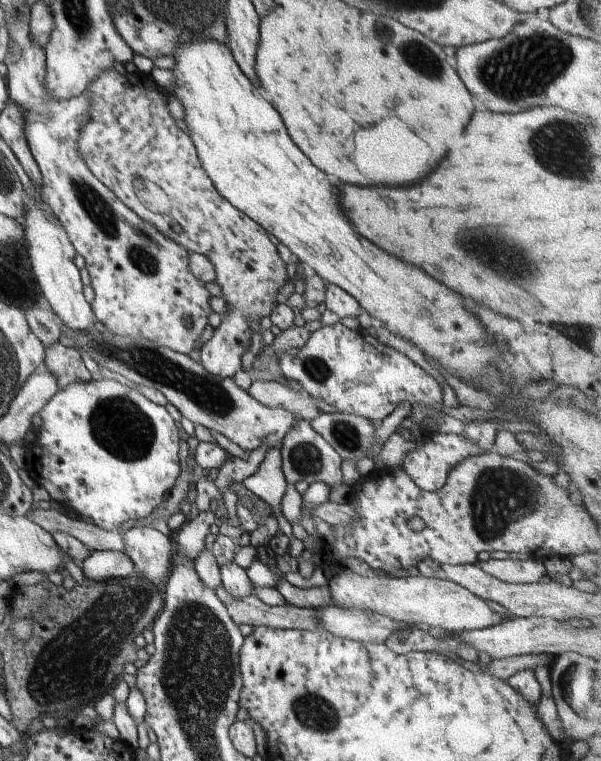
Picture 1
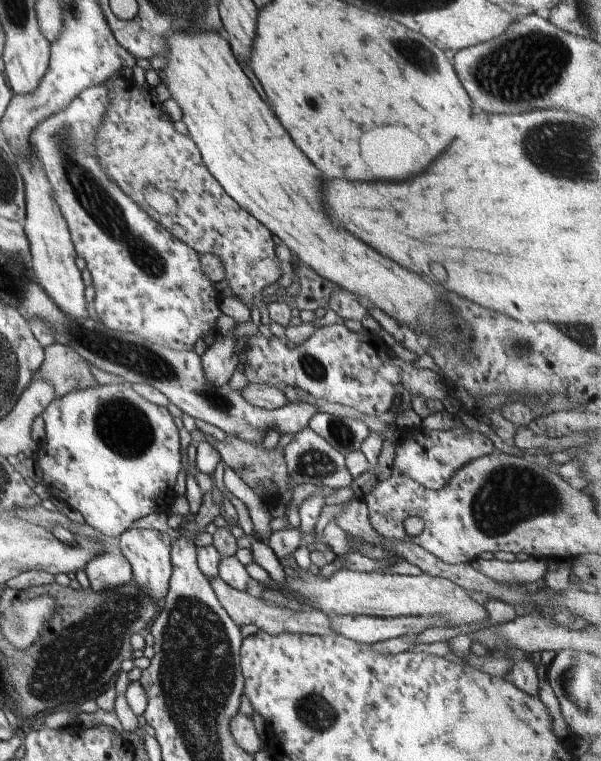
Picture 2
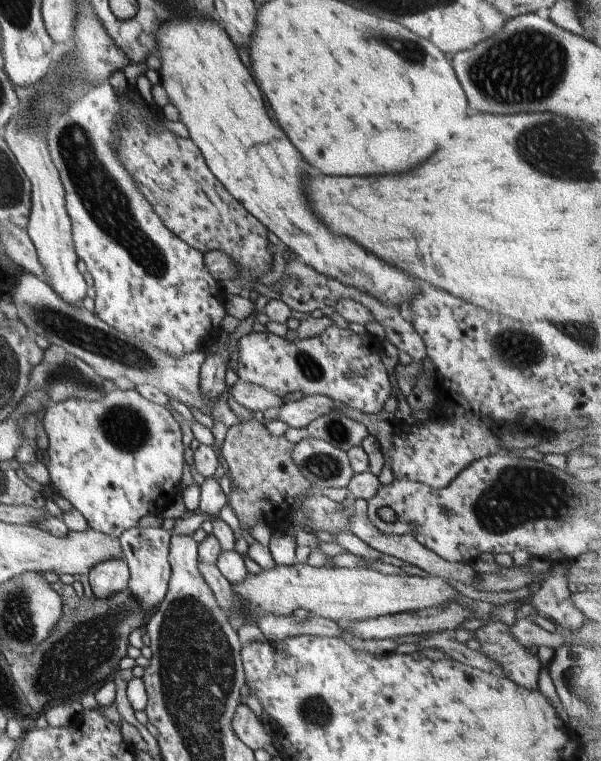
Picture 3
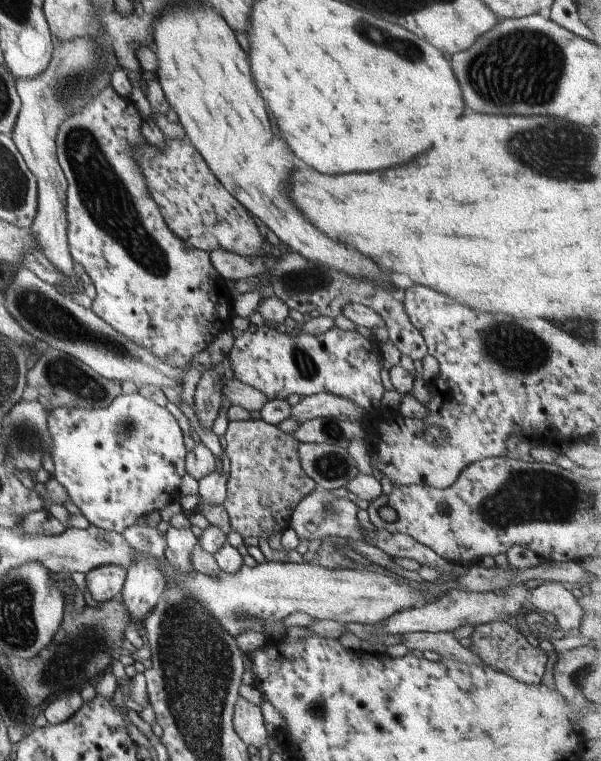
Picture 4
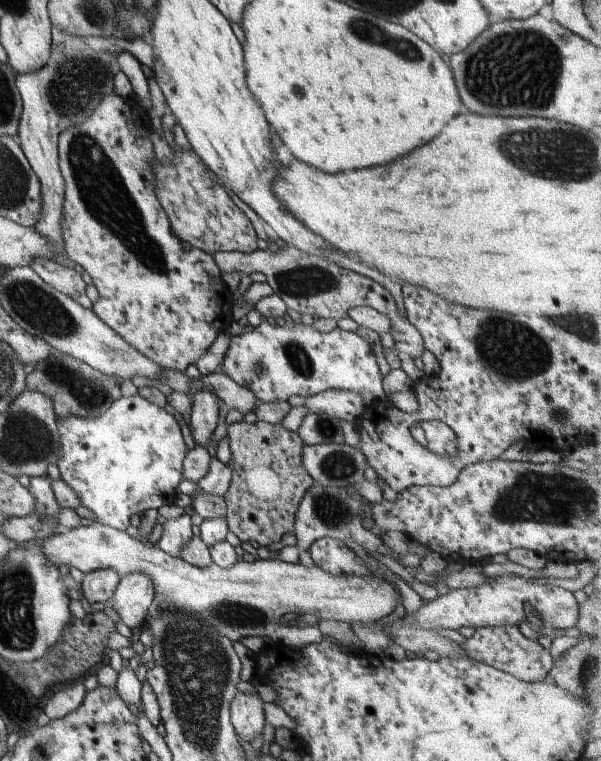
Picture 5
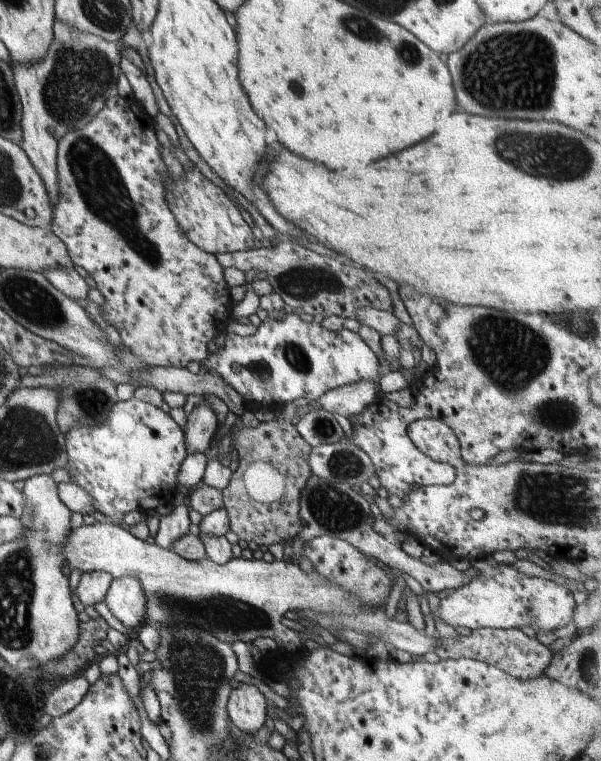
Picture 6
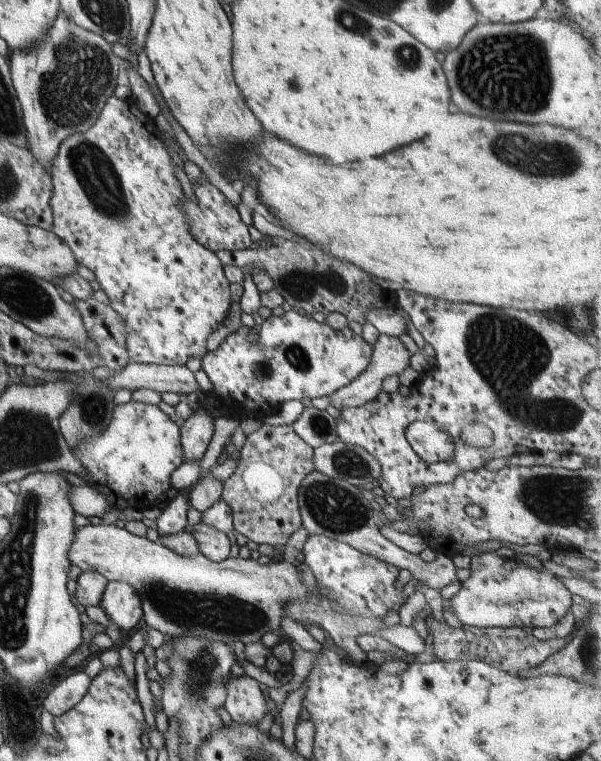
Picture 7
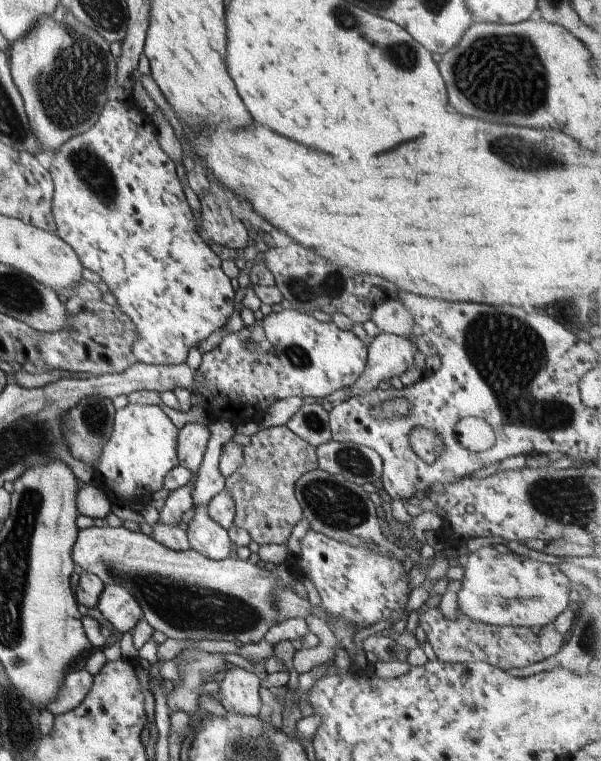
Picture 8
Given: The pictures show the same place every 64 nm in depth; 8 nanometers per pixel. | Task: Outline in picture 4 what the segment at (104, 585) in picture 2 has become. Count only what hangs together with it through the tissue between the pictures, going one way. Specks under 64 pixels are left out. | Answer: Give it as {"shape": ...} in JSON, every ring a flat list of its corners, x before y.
{"shape":[[103,565,86,574,87,588,95,601,104,603,122,593,126,576,127,570,119,565]]}

